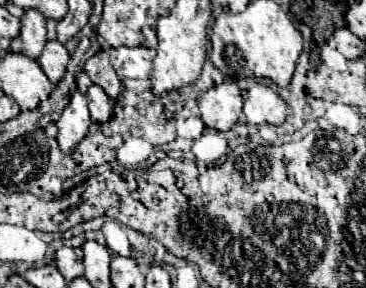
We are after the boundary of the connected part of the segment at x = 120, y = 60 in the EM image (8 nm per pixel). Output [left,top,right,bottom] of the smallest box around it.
[109,47,155,79]

